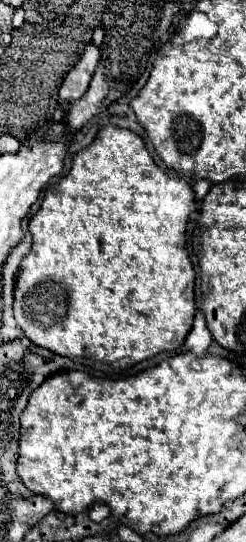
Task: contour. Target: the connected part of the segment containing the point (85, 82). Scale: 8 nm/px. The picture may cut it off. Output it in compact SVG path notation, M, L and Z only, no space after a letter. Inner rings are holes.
M89 44L85 48L85 54L81 56L79 64L65 76L65 80L59 88L59 102L61 104L73 104L75 100L79 100L85 94L97 62L99 62L99 48Z

